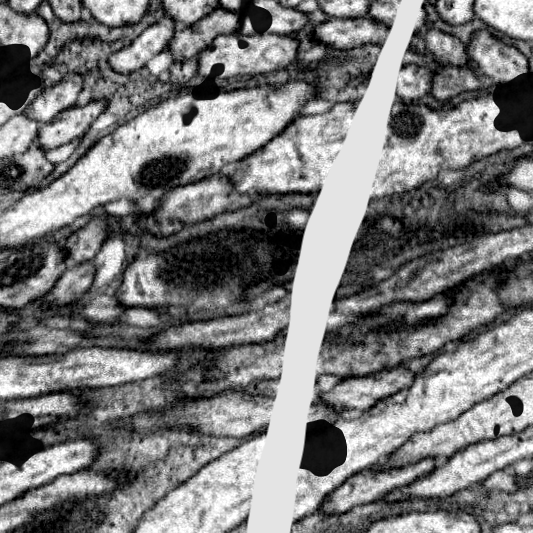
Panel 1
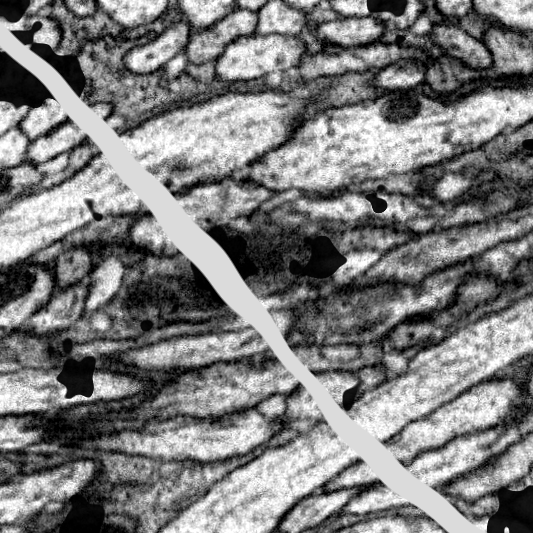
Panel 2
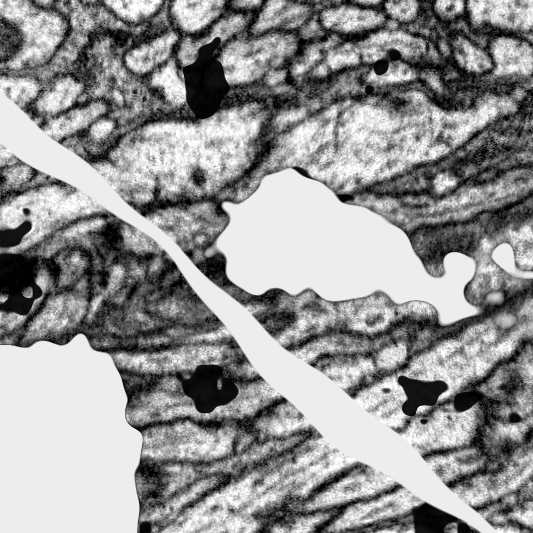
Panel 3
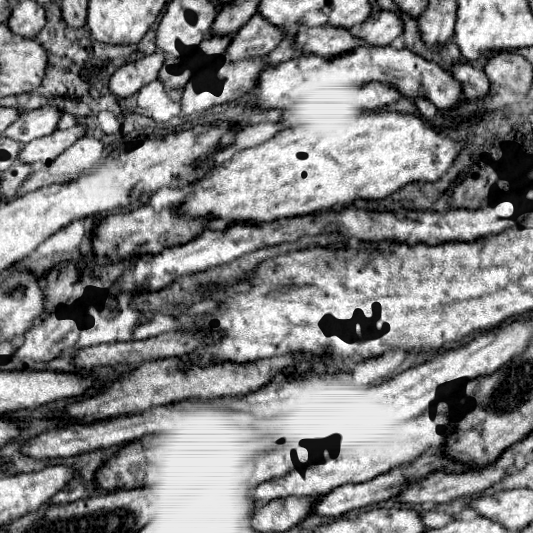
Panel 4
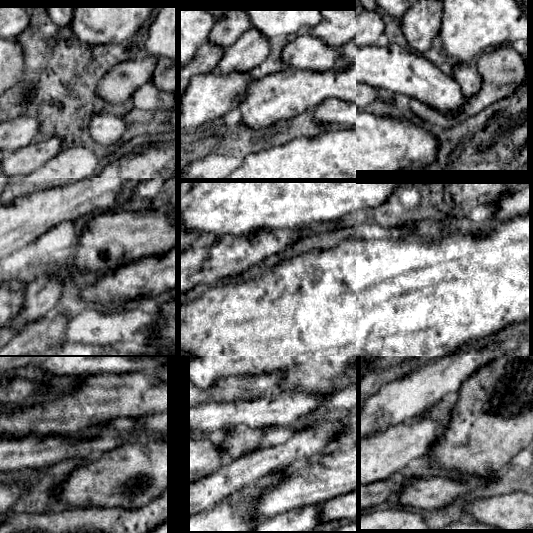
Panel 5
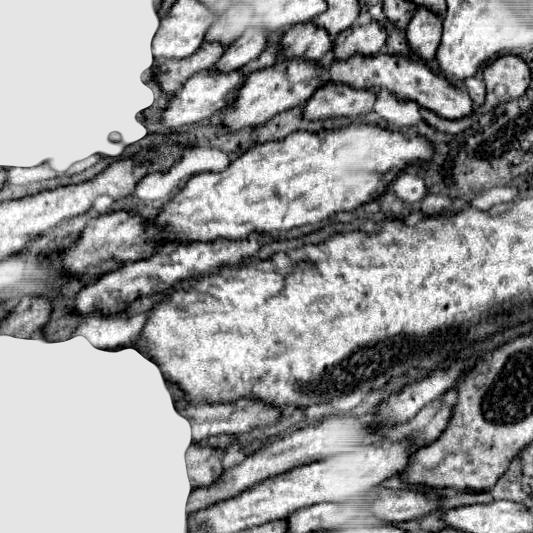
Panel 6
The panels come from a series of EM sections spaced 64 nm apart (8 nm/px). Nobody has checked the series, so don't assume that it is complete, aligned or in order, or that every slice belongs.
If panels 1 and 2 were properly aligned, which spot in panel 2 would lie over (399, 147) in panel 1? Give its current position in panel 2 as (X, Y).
(396, 130)

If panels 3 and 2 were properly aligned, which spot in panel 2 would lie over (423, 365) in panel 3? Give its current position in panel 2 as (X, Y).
(428, 367)

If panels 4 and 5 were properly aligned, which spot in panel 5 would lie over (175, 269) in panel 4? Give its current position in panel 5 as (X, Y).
(191, 274)

